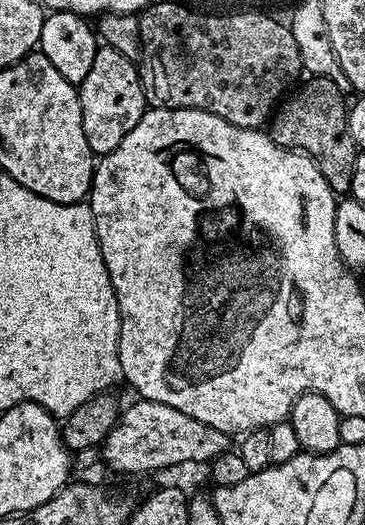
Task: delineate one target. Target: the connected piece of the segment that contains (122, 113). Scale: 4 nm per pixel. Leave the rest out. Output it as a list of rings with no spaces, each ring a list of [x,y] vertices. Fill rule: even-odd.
[[[97,46],[90,73],[86,73],[78,90],[82,105],[82,129],[93,156],[99,157],[118,149],[118,145],[122,145],[122,137],[126,137],[126,133],[138,125],[146,110],[144,86],[140,84],[137,64],[122,57],[118,49]]]

